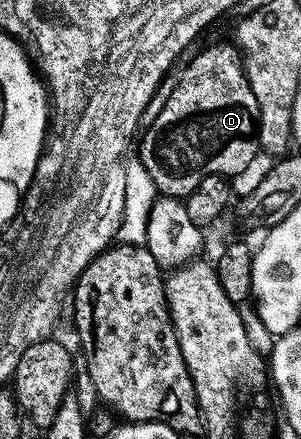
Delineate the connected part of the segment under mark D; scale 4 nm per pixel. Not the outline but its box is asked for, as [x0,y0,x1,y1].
[138,44,261,199]

